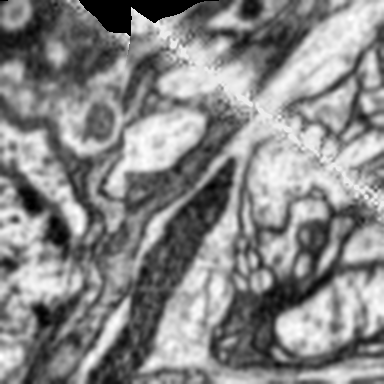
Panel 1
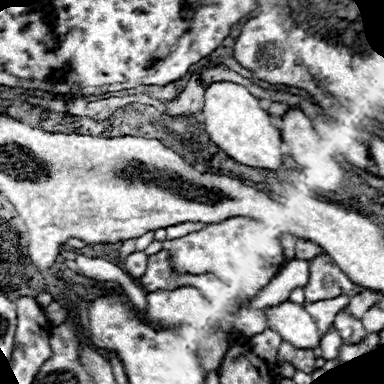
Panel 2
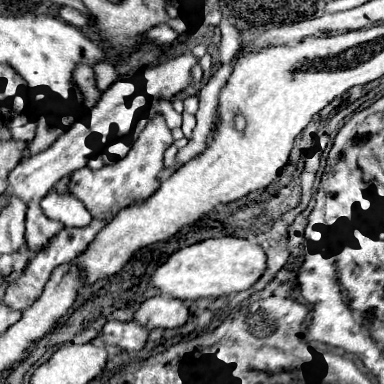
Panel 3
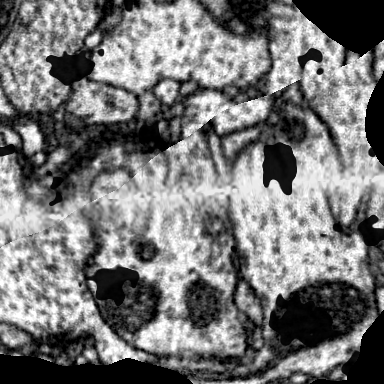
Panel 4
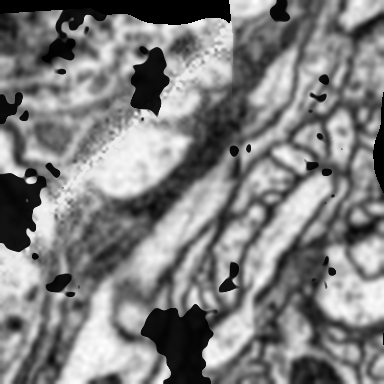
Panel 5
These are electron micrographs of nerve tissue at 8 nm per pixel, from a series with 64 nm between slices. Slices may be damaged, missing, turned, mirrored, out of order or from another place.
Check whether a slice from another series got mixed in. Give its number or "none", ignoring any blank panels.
4

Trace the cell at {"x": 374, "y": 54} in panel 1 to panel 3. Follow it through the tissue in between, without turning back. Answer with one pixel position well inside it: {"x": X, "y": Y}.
{"x": 8, "y": 230}

